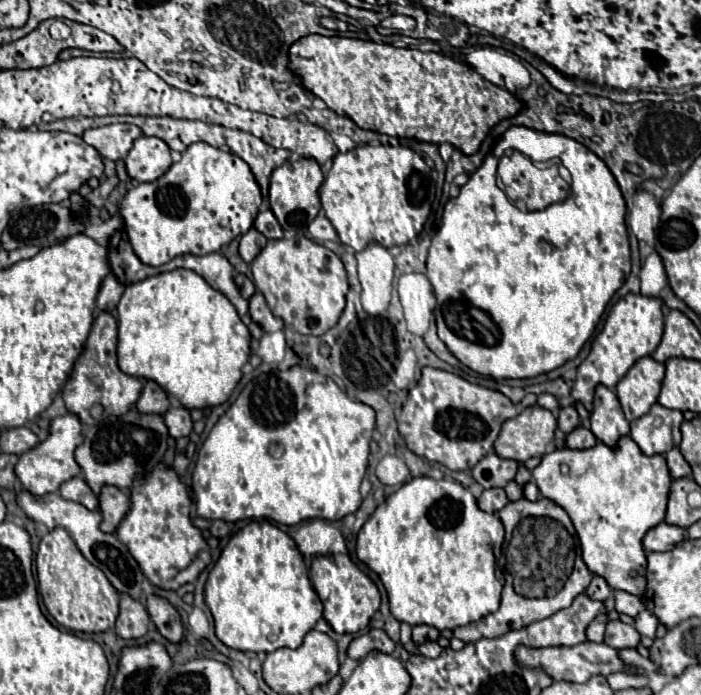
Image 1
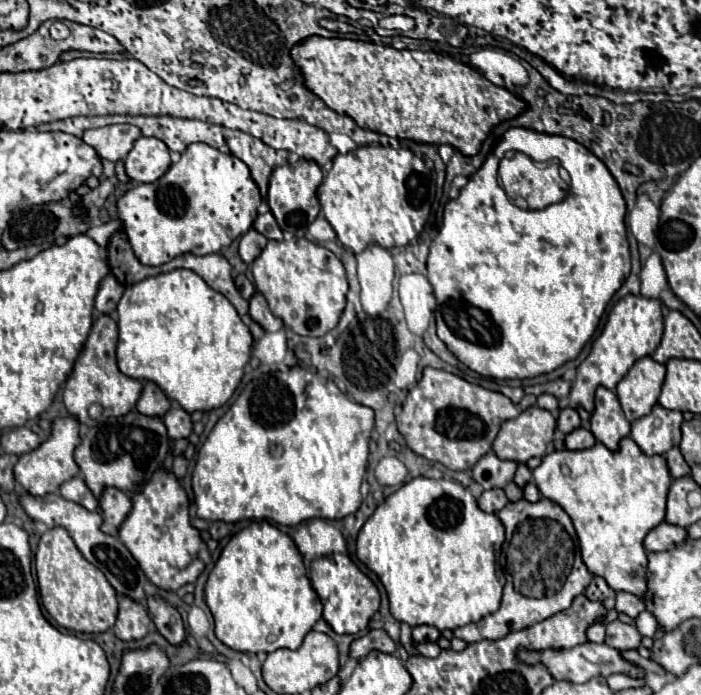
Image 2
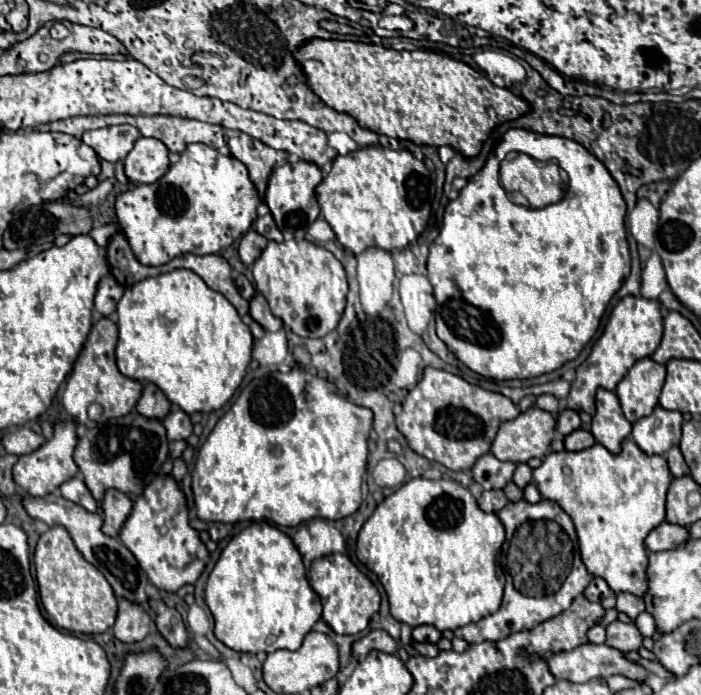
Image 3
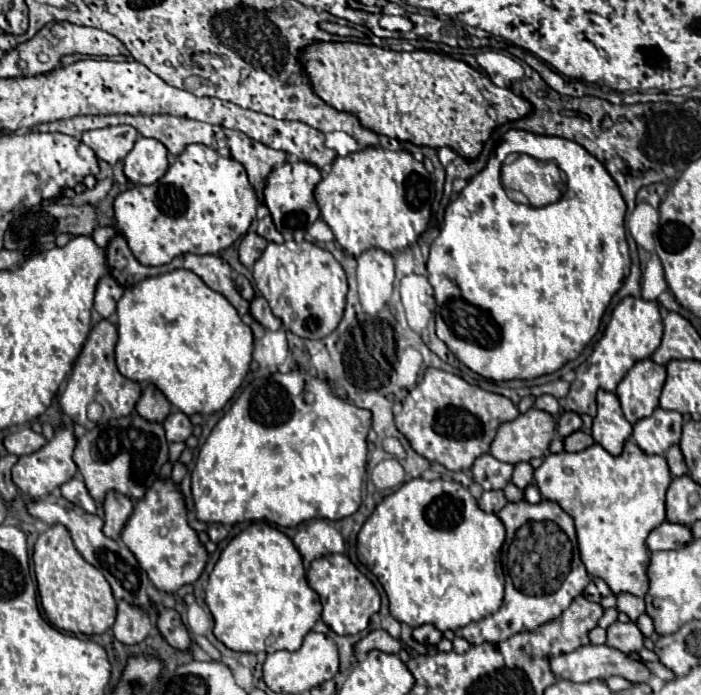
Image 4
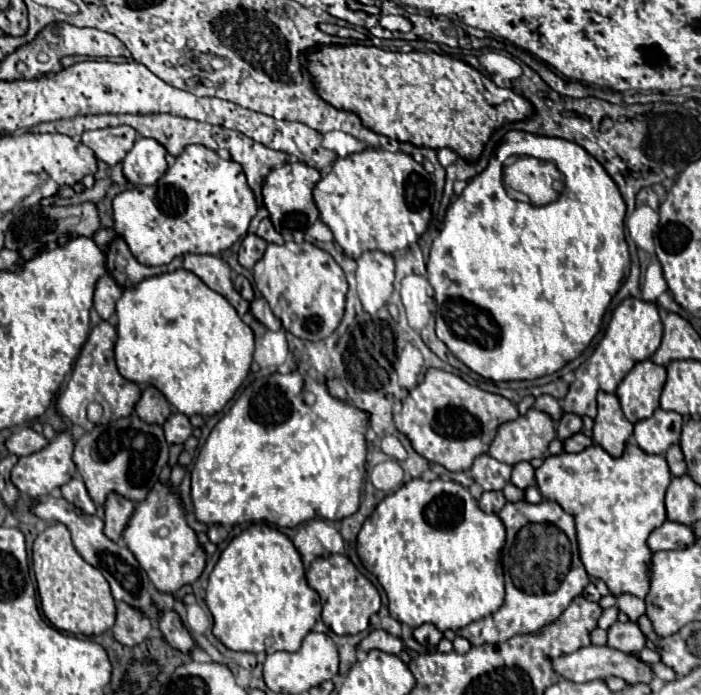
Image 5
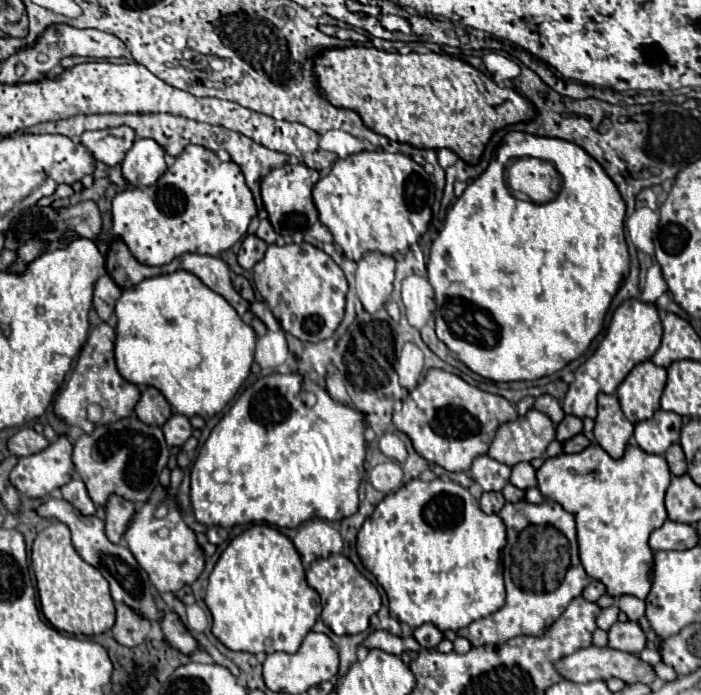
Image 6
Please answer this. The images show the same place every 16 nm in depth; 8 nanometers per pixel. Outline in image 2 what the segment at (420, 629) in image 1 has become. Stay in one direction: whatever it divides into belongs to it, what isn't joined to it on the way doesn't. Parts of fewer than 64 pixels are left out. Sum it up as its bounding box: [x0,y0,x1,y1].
[412,624,440,644]

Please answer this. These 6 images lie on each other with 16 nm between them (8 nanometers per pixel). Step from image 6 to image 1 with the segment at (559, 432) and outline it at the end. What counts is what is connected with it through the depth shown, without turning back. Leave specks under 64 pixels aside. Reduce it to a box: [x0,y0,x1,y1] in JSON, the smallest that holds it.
[558,406,580,434]

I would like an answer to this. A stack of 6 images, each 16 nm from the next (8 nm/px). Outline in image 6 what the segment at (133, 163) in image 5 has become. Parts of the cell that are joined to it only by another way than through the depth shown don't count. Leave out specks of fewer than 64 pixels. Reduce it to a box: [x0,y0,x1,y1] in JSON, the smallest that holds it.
[122,138,166,186]

